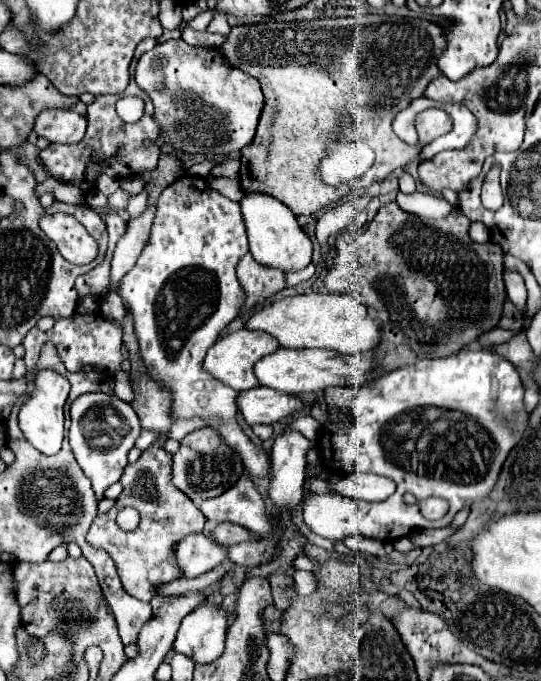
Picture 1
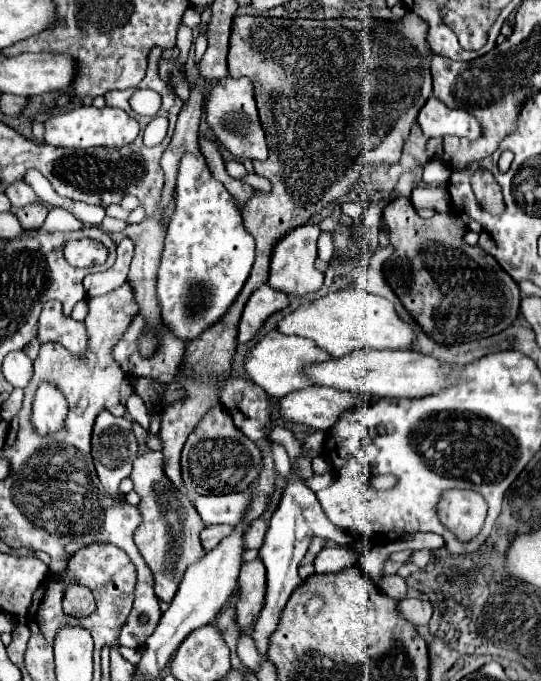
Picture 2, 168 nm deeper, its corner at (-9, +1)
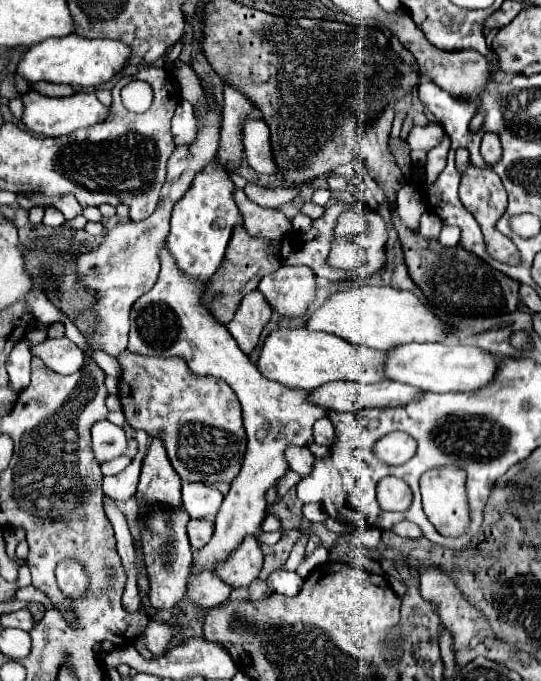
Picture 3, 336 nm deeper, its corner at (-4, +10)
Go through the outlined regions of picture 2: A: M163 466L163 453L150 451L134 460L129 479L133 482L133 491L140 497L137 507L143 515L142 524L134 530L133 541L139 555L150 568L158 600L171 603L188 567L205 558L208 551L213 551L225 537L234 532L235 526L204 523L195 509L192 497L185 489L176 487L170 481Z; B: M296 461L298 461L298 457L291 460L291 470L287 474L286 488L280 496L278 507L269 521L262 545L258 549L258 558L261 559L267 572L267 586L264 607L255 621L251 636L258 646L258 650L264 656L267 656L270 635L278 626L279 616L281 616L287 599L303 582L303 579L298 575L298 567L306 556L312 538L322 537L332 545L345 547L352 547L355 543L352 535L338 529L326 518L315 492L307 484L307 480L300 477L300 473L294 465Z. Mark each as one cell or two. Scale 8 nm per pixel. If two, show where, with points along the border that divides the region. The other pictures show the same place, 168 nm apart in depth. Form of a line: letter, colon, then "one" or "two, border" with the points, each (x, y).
A: two, border (207, 525), (199, 535), (201, 545), (207, 551)
B: one

